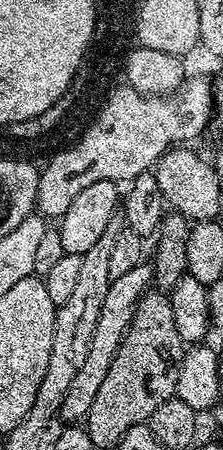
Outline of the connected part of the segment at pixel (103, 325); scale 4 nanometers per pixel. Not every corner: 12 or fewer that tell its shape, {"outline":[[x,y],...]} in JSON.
{"outline":[[141,261],[111,280],[89,353],[66,392],[65,424],[88,414],[153,283]]}

